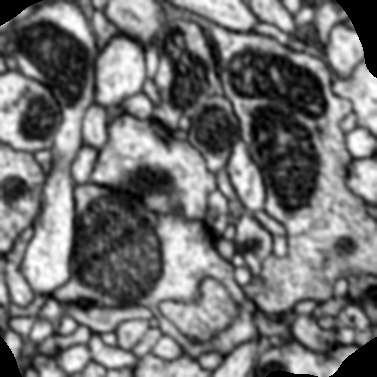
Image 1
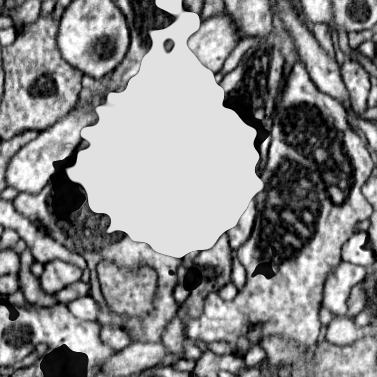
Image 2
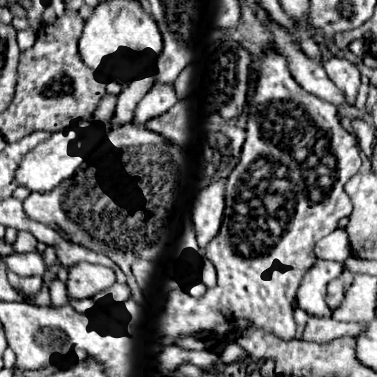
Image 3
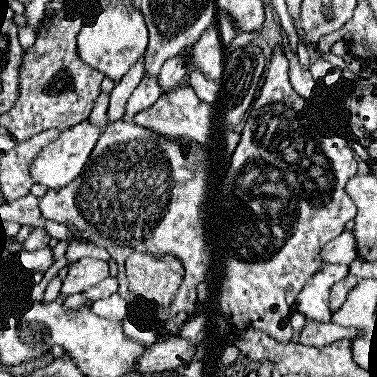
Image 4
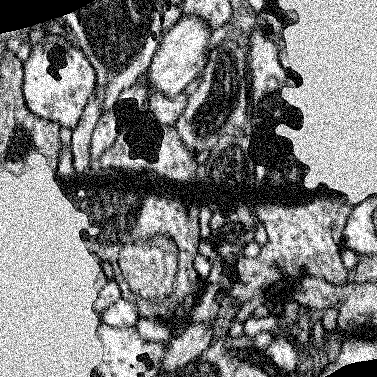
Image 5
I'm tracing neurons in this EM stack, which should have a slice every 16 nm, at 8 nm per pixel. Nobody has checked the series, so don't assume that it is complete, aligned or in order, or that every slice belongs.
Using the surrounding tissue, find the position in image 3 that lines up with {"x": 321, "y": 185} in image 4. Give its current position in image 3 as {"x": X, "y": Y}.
{"x": 322, "y": 182}

